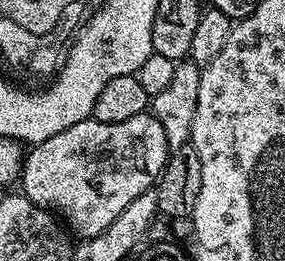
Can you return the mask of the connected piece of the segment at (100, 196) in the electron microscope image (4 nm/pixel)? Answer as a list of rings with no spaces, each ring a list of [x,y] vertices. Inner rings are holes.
[[[150,111],[137,114],[137,118],[129,118],[126,122],[112,124],[94,118],[82,120],[77,122],[77,126],[69,126],[69,130],[53,134],[53,138],[30,149],[23,163],[21,192],[37,206],[50,209],[52,213],[62,217],[69,228],[71,223],[70,231],[76,237],[99,236],[107,229],[109,222],[113,222],[113,218],[117,218],[117,214],[121,214],[121,210],[125,210],[125,206],[133,202],[133,198],[152,191],[167,165],[168,155],[165,129]]]

